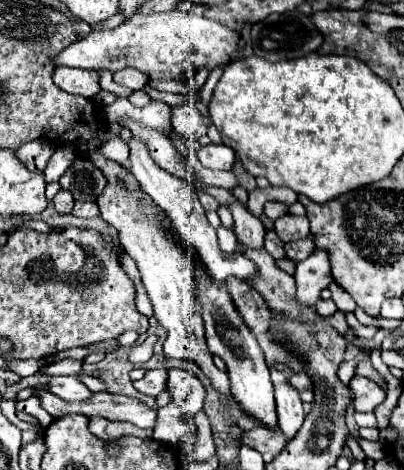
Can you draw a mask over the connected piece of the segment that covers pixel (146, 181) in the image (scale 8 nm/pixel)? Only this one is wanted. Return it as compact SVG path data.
M132 136L128 140L128 146L130 146L130 172L132 176L140 182L142 190L146 194L152 196L152 200L170 216L170 220L174 222L176 230L182 234L182 238L196 250L198 254L198 260L202 262L202 266L206 268L206 272L210 274L212 282L218 282L218 280L226 280L228 276L236 276L236 278L252 278L256 274L256 266L252 260L248 260L244 254L230 254L230 256L224 256L218 248L218 238L216 238L216 232L214 228L208 224L206 220L206 214L204 214L204 208L202 204L198 202L198 208L192 208L192 200L194 200L194 190L180 178L160 170L156 166L156 162L152 162L150 154L148 154L148 146L146 142L138 140L136 136Z

